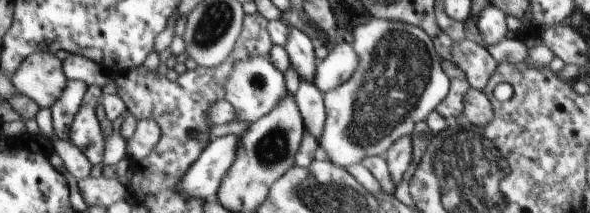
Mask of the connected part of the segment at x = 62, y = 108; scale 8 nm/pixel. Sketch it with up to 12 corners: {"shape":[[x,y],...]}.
{"shape":[[67,80],[50,107],[54,134],[66,142],[88,85]]}

